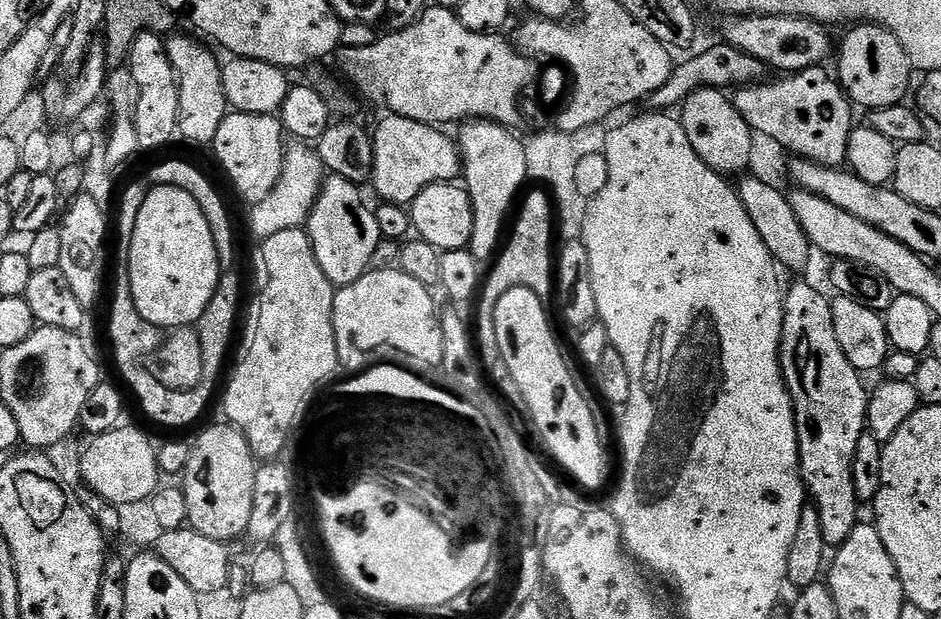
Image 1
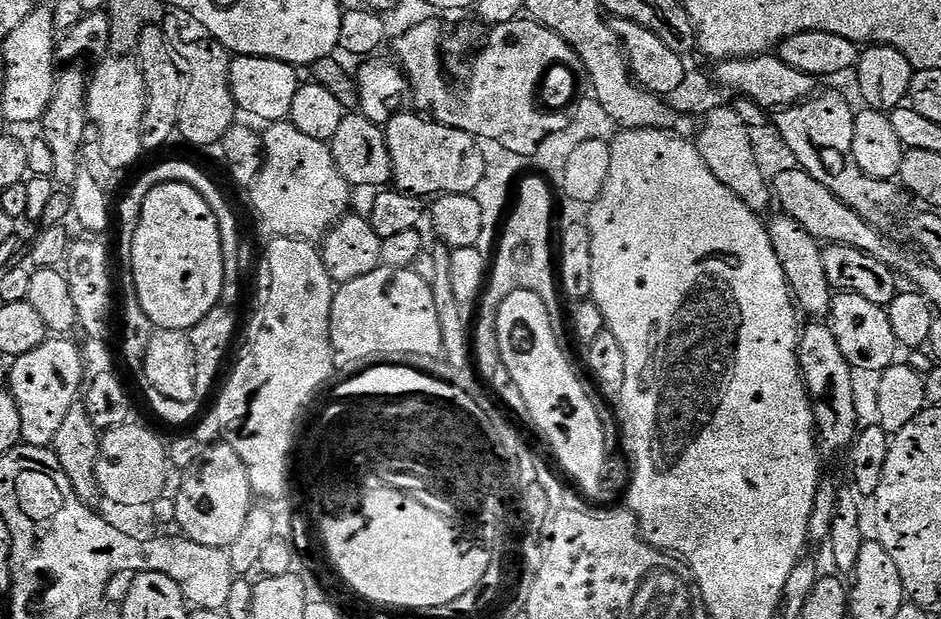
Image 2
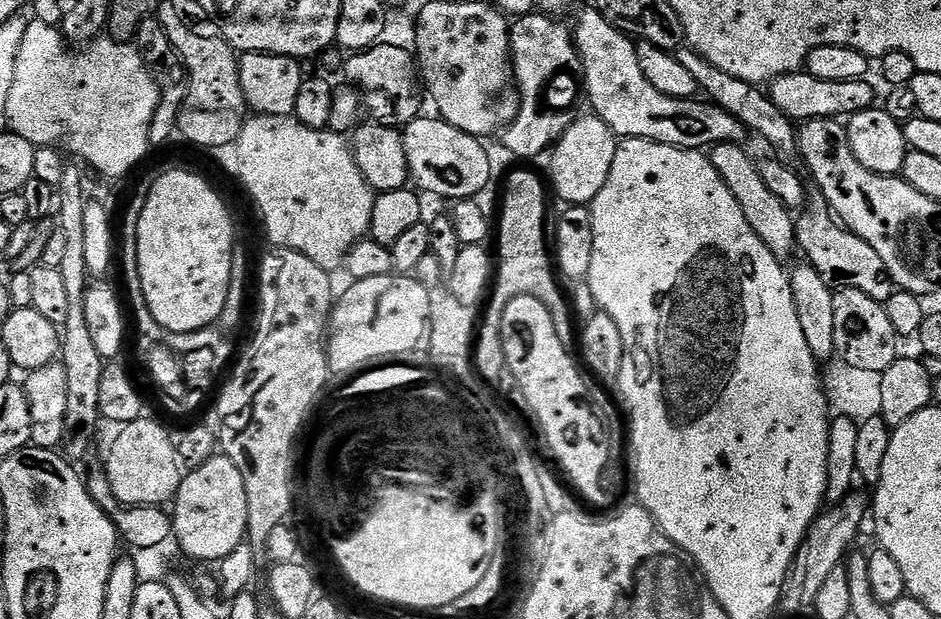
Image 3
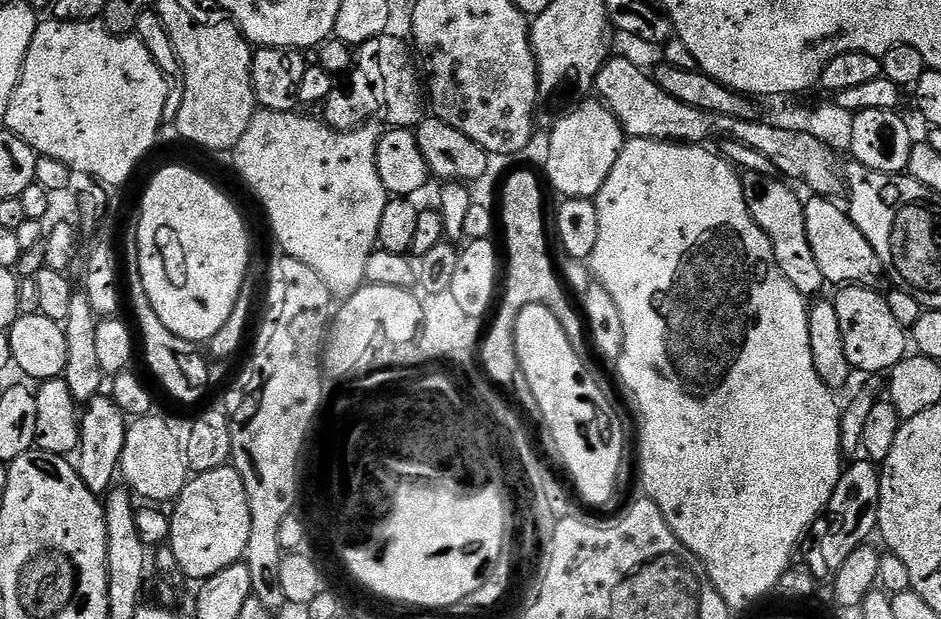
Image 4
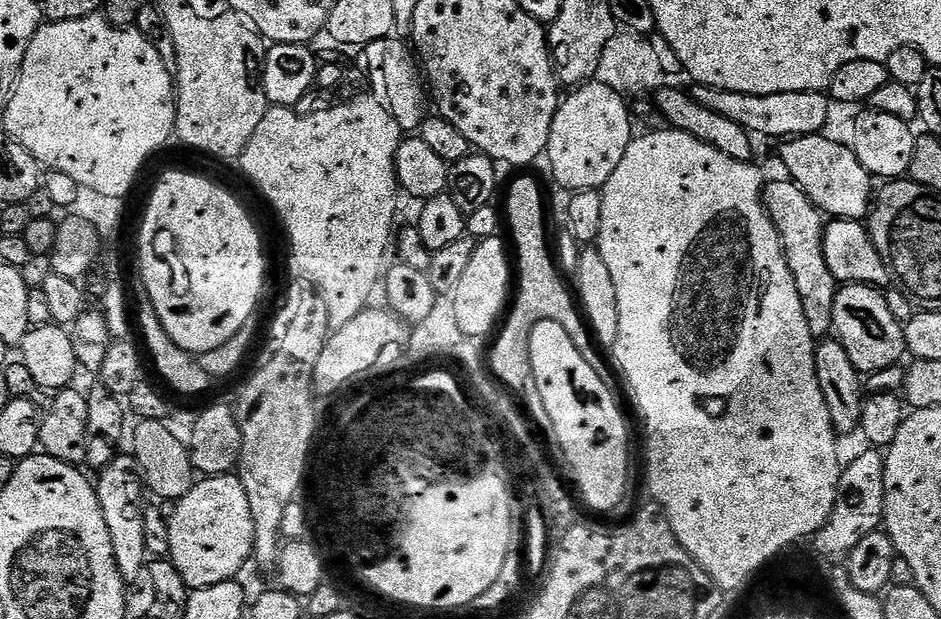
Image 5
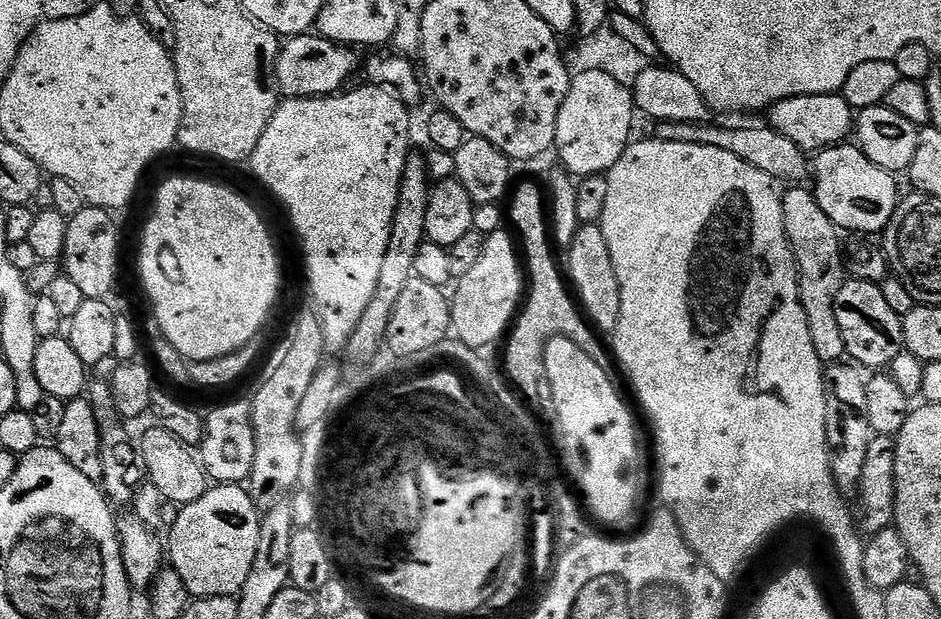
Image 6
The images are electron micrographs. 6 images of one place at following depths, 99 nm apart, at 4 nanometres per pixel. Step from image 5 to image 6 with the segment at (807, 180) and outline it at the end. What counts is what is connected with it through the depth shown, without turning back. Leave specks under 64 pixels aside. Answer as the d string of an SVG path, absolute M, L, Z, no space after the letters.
M852 142L835 144L832 148L824 148L815 153L814 159L810 164L810 180L814 185L818 206L822 206L822 210L826 210L830 222L834 222L836 227L845 233L883 233L884 229L888 227L890 218L894 218L896 205L902 199L902 192L896 189L897 177L893 173L882 170L882 166L874 166L874 162L870 162L870 158L866 158L863 150Z

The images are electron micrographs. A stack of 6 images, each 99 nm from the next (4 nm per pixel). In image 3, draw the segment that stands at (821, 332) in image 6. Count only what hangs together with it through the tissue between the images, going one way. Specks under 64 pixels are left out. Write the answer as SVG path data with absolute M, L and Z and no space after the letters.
M740 144L715 145L711 149L710 159L714 170L718 170L722 182L726 182L726 186L730 186L730 194L734 194L738 198L738 206L742 206L742 214L746 214L746 220L750 222L750 226L758 234L758 238L762 238L762 242L766 242L768 249L780 261L788 262L792 251L795 253L798 248L793 209L787 208L782 202L782 198L778 198L778 194L774 194L770 190L770 186L766 186L759 167Z

